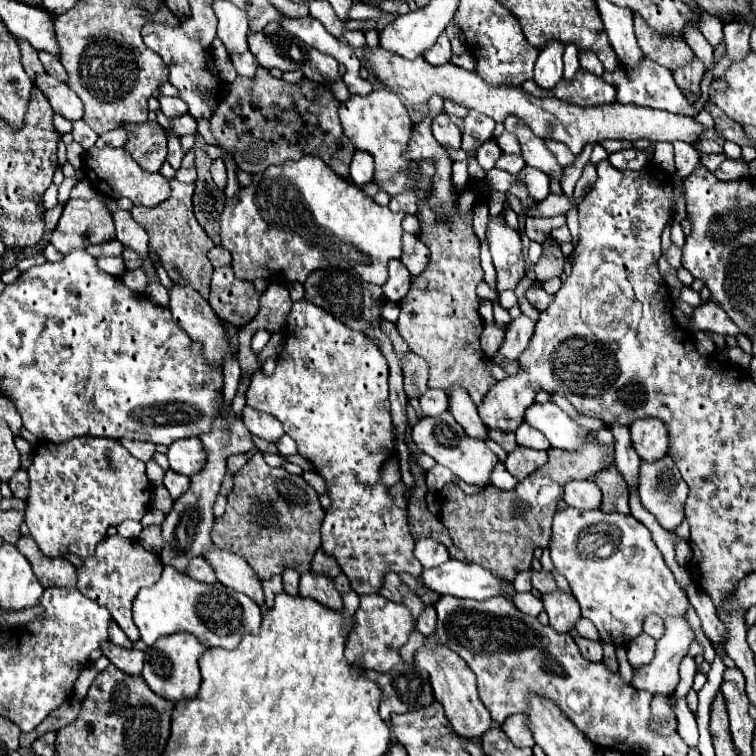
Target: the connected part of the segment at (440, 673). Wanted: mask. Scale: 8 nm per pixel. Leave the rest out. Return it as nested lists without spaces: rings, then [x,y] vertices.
[[[423,643],[417,651],[415,651],[415,663],[421,669],[427,669],[429,679],[431,679],[431,687],[435,691],[435,699],[445,707],[447,719],[451,721],[453,729],[467,737],[481,737],[491,725],[491,717],[485,709],[485,705],[481,703],[479,695],[477,695],[477,685],[475,685],[475,675],[471,673],[471,669],[467,669],[467,663],[455,655],[455,651],[451,651],[447,645],[437,645],[435,649],[431,649],[427,643]]]

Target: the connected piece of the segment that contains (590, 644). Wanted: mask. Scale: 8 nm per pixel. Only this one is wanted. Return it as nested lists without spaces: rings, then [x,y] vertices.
[[[575,635],[575,643],[579,645],[581,653],[585,659],[593,661],[593,663],[601,663],[603,661],[603,647],[599,641],[591,641],[591,639],[583,639],[579,635]]]

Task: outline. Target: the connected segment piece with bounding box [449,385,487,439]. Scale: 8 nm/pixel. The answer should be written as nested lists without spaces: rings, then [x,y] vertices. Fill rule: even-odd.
[[[453,385],[451,395],[449,395],[449,413],[455,417],[455,421],[465,429],[467,435],[485,439],[487,437],[487,427],[479,419],[477,405],[471,401],[469,393],[463,391],[463,387]]]

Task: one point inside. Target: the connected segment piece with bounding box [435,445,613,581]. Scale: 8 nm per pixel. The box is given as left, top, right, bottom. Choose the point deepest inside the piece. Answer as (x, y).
(498, 529)

